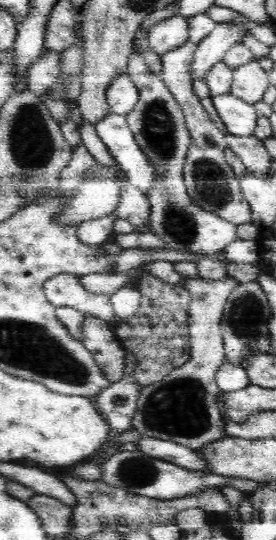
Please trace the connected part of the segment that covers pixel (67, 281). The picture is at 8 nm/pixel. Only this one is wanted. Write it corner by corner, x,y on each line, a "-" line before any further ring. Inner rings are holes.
56,274
48,278
44,282
47,300
57,307
73,307
106,321
113,320
115,313
111,305
111,295
87,291
79,278
79,275
74,274

